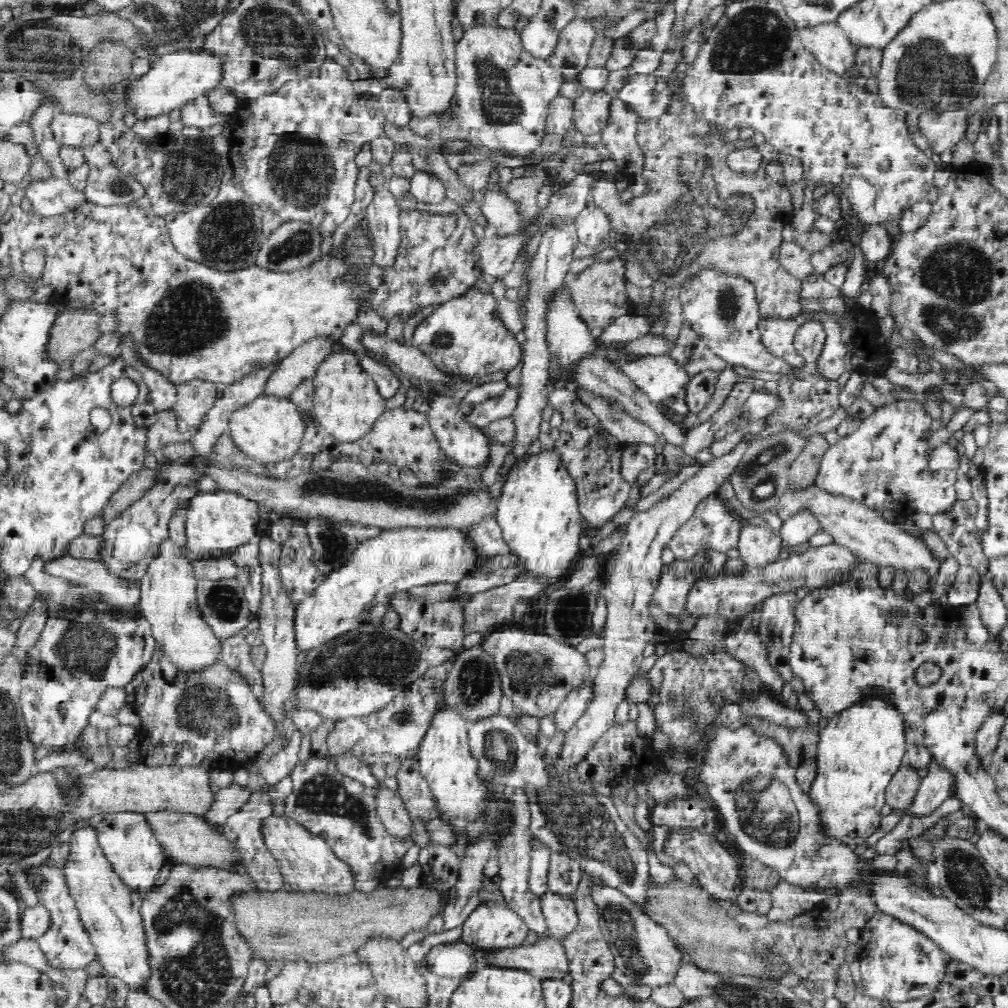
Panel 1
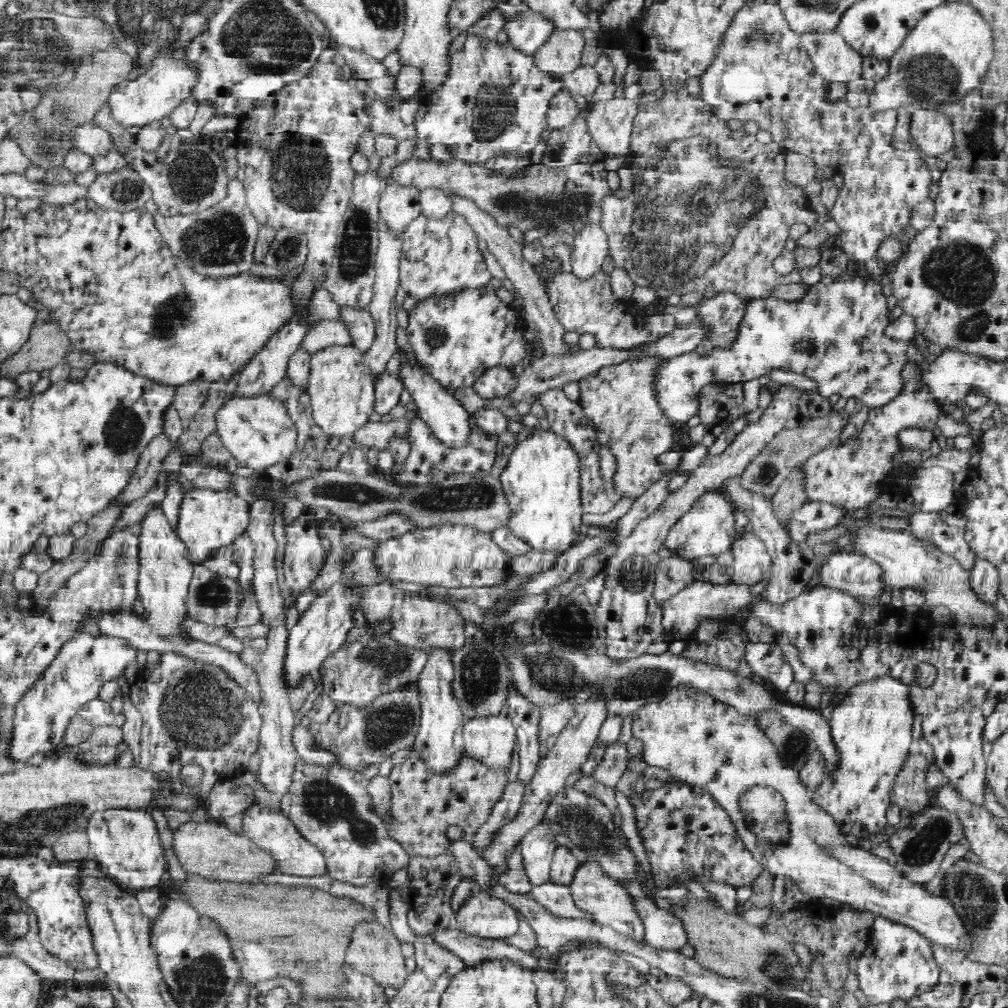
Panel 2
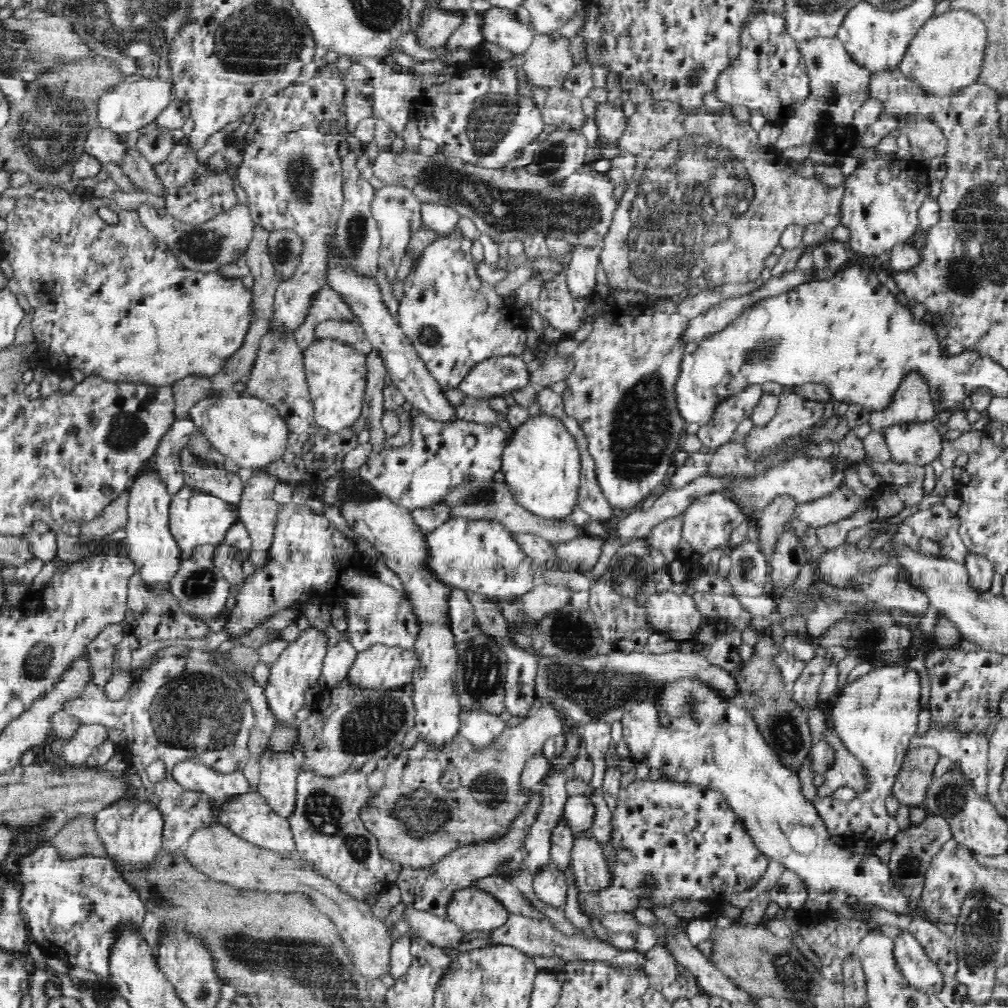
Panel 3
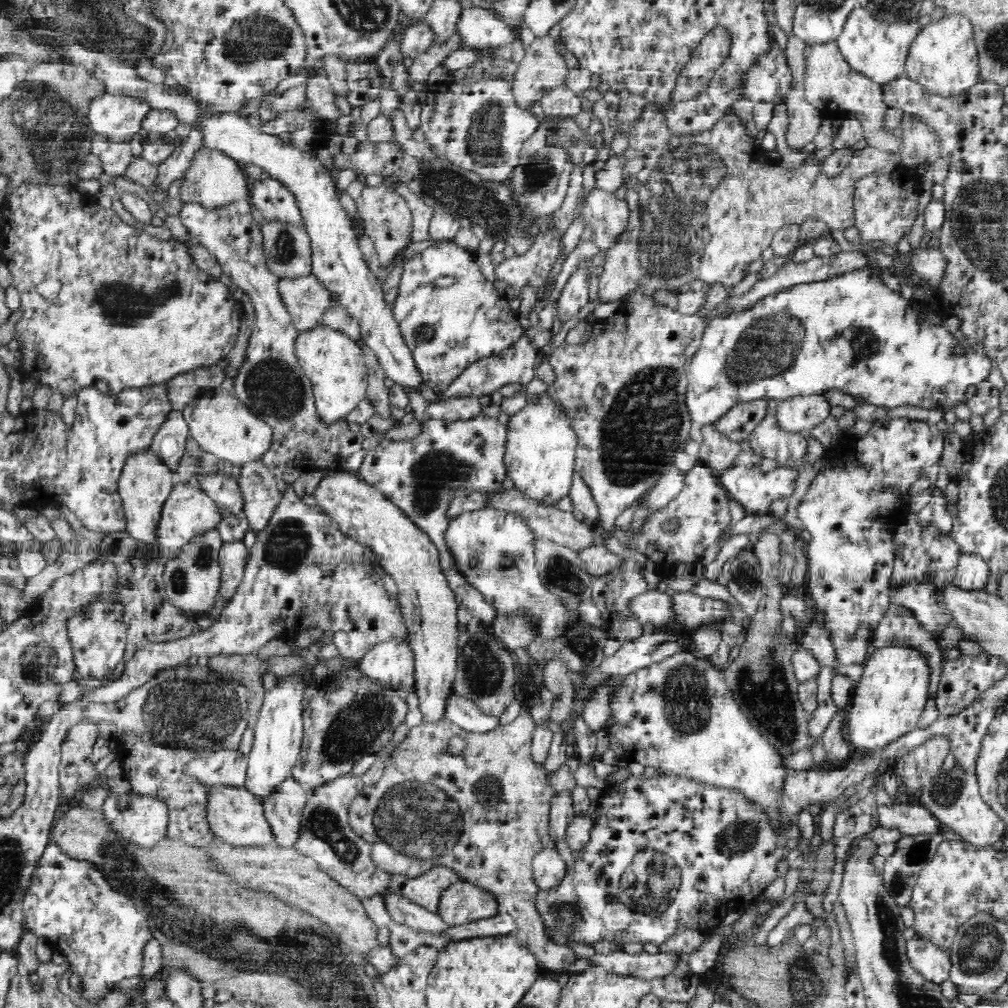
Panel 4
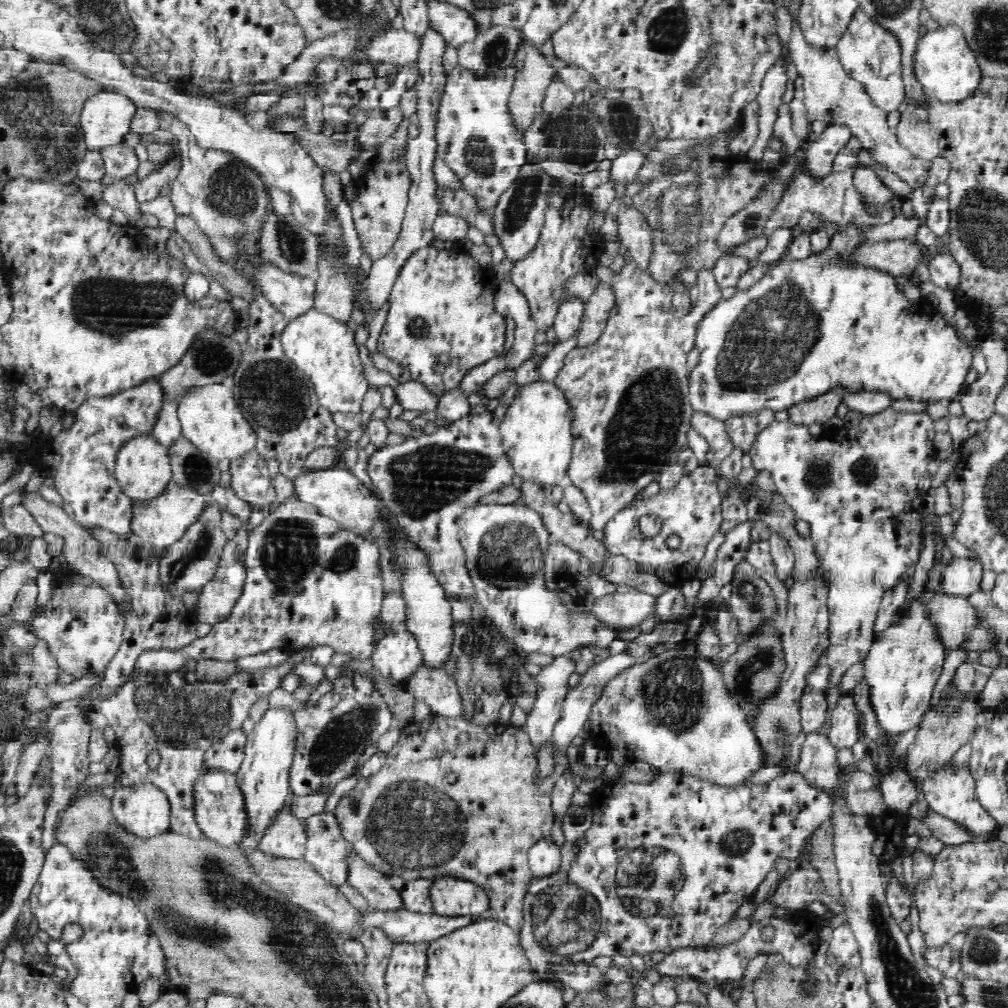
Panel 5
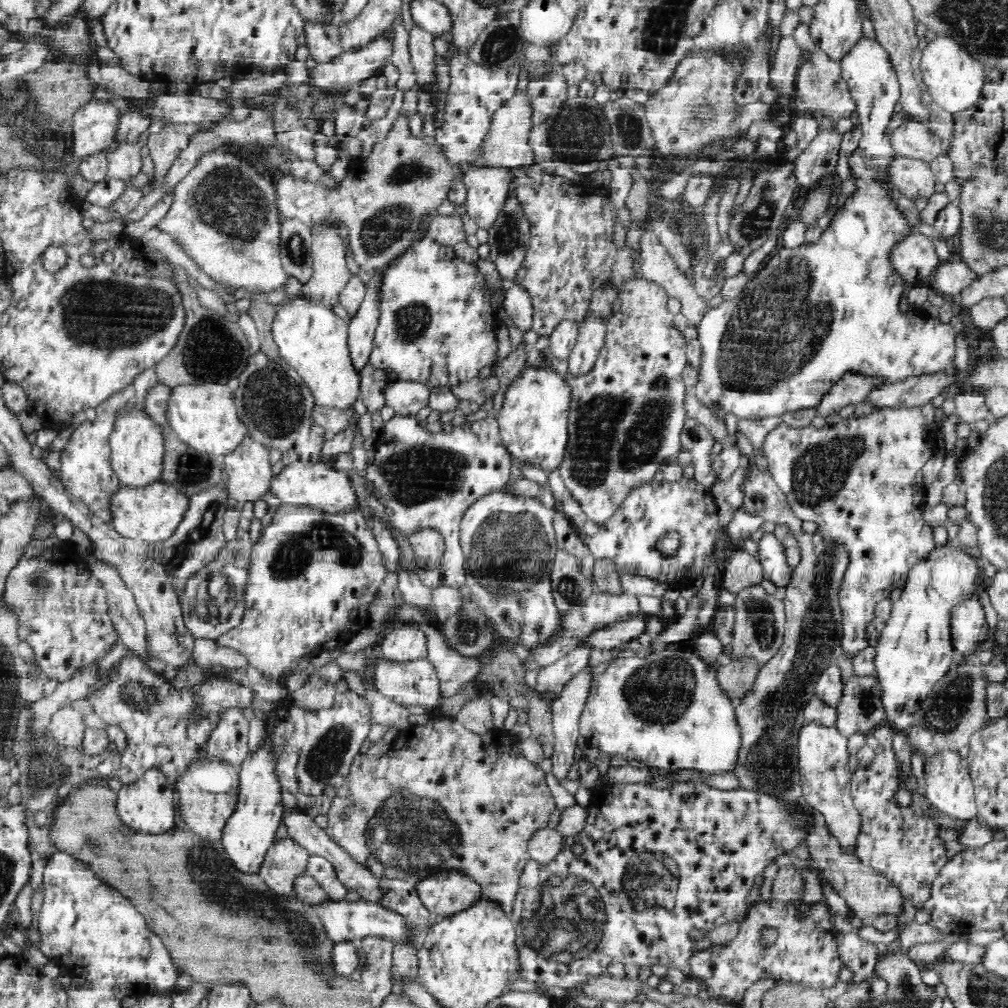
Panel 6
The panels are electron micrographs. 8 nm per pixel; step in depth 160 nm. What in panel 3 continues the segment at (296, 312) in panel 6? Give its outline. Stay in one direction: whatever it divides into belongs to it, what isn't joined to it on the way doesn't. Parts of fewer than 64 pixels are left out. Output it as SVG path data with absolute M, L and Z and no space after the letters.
M331 339L315 340L303 354L304 371L313 402L313 417L318 426L338 434L351 428L361 415L367 388L365 360L366 356L362 352Z

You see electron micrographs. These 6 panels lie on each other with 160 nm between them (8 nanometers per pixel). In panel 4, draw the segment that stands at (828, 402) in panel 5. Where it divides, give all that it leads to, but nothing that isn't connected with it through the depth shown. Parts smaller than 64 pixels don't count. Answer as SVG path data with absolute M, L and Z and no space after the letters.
M820 395L791 396L776 404L776 424L788 433L807 437L829 414L831 406Z

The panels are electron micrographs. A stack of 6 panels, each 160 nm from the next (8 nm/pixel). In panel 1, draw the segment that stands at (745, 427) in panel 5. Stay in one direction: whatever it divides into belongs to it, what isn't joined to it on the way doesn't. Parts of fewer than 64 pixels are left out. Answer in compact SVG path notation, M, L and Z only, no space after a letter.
M708 370L690 377L688 384L684 386L685 401L689 412L694 412L694 414L702 412L715 392L717 381L717 372Z

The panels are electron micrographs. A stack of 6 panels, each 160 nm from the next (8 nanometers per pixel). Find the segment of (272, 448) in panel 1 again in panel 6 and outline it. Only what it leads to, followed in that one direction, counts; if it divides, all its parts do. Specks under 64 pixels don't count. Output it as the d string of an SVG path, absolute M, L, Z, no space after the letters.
M224 383L186 384L172 389L167 415L171 430L176 431L181 442L188 444L197 452L208 453L214 458L226 457L228 454L235 452L244 438L248 436L246 424L239 418L235 394Z

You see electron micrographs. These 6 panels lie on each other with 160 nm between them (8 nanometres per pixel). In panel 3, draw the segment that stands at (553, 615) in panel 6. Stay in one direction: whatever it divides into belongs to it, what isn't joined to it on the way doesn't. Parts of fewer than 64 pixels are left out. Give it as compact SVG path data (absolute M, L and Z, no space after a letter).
M448 518L423 537L427 552L423 565L446 587L477 593L488 600L513 599L534 588L532 560L499 522Z

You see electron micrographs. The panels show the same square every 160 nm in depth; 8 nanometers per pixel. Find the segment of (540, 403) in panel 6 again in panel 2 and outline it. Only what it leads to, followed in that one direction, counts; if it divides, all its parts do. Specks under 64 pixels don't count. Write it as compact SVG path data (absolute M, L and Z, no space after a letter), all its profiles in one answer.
M535 430L516 446L499 479L508 503L507 527L518 540L525 542L533 551L553 552L560 555L568 552L581 541L585 528L582 524L579 461L566 440L551 431Z

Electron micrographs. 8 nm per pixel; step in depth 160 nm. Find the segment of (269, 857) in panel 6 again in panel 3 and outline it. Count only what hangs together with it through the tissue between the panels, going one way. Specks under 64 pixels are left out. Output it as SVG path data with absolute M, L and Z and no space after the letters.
M265 747L260 755L261 770L258 793L281 816L292 816L296 804L296 777L303 762L292 751L276 751Z

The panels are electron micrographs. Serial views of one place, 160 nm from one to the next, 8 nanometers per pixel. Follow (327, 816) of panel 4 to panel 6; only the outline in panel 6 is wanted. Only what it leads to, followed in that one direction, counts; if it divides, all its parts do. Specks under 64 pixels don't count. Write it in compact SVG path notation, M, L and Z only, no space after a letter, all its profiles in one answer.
M311 855L306 868L307 873L314 877L318 884L328 892L334 901L344 899L348 889L342 884L342 881L336 874L334 864L322 856Z

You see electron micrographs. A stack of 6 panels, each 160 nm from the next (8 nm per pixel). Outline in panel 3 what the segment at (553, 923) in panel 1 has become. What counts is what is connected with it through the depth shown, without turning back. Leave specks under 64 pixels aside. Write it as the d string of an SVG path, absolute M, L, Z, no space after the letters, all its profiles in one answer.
M554 864L533 875L533 889L536 896L554 910L562 910L566 906L568 882L564 872L560 872Z

